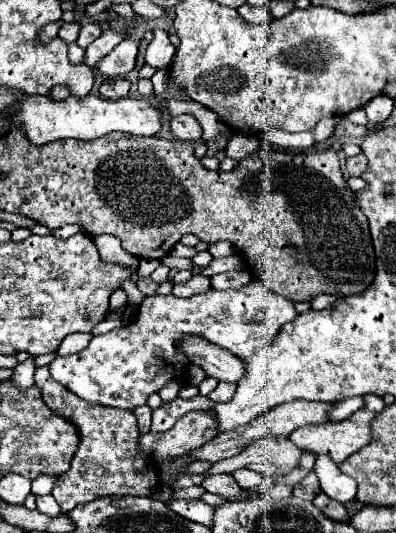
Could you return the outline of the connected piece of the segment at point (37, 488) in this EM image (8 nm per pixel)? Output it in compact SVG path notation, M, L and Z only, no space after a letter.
M36 477L36 481L32 481L32 495L38 497L38 495L48 495L54 487L56 479L52 477Z

